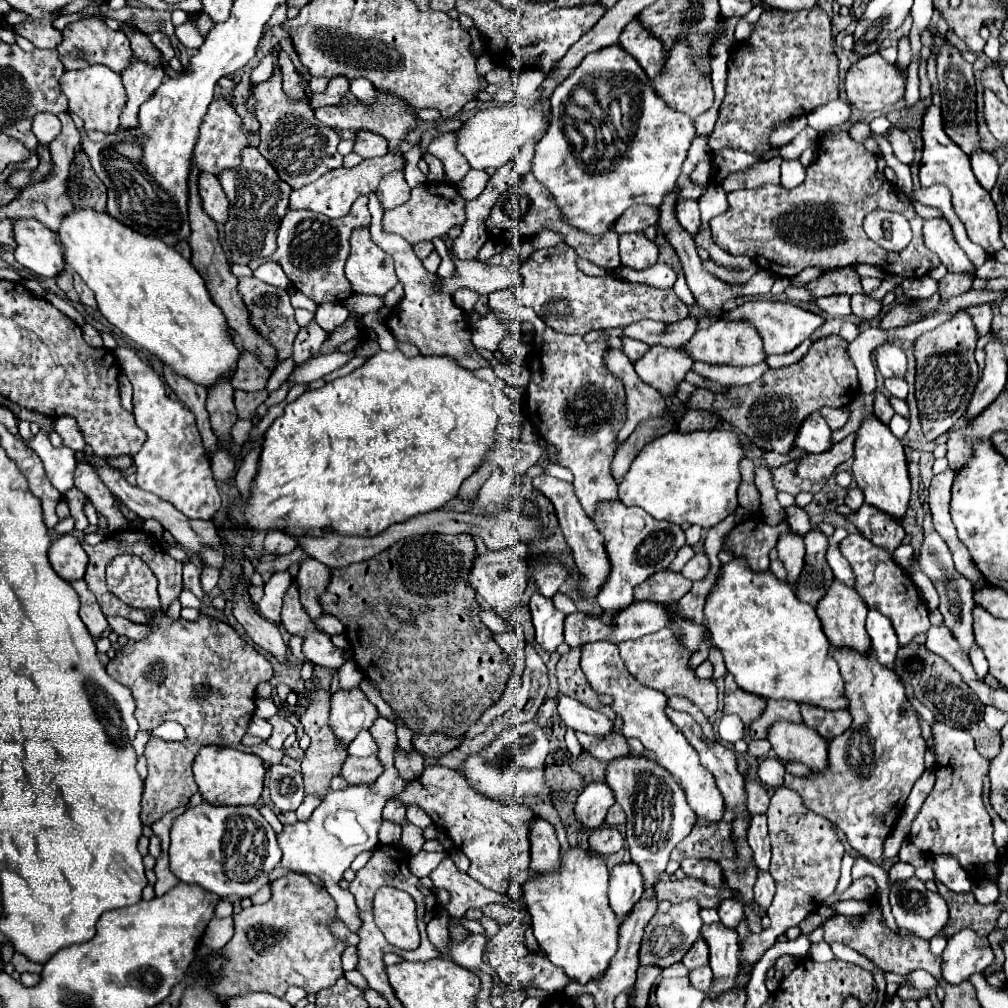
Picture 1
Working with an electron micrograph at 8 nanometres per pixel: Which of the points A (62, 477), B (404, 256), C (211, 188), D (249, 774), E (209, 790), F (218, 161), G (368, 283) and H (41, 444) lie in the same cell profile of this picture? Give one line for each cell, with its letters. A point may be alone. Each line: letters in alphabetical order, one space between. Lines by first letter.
A H
B
C
D E
F
G

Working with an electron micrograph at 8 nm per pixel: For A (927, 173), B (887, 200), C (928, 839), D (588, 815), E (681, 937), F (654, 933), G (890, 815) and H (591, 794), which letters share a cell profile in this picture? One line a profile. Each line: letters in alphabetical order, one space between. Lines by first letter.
A
B
C
D H
E F
G

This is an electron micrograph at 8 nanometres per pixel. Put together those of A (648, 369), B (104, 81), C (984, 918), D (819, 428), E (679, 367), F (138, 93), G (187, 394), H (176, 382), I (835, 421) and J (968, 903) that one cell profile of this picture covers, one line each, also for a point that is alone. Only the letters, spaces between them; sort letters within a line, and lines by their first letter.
A E
B
C J
D
F
G H
I

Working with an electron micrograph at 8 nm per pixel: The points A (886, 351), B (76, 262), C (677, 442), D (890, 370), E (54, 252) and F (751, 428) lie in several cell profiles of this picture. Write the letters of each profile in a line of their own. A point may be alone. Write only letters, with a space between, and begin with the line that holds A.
A D
B
C
E
F

